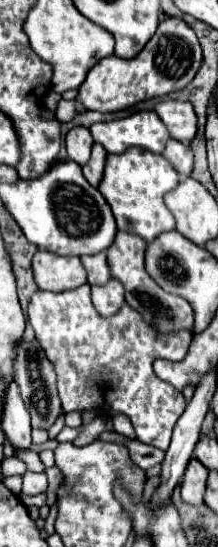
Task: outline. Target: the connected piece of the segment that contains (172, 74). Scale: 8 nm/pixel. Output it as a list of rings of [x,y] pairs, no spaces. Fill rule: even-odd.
[[[166,18],[160,22],[156,34],[148,40],[136,58],[122,60],[116,56],[102,58],[86,76],[78,88],[76,102],[86,110],[96,112],[118,112],[130,108],[136,102],[164,96],[188,86],[202,64],[202,50],[194,30],[182,18]]]

